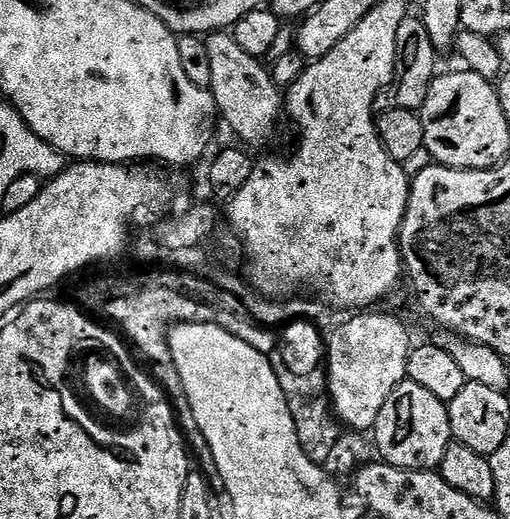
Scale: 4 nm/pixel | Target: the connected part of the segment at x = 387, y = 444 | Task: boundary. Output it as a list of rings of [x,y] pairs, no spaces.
[[[405,378],[404,382],[394,389],[394,393],[386,397],[386,405],[382,405],[382,413],[378,413],[378,421],[374,428],[374,447],[383,462],[407,471],[436,471],[442,457],[446,457],[446,449],[453,442],[448,404],[434,397],[430,389],[422,389],[422,385]]]

